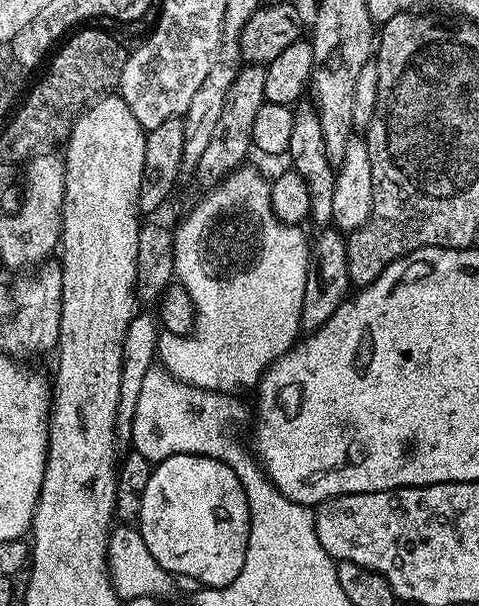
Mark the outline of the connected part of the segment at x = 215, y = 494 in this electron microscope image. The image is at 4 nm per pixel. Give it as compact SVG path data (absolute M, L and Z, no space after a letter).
M198 454L167 456L167 460L153 466L153 475L147 480L147 488L143 488L139 529L147 548L151 548L151 556L155 556L155 560L159 560L161 567L169 571L170 574L174 576L182 574L185 578L194 578L195 581L201 582L197 584L205 588L231 584L243 568L243 560L247 556L247 548L249 547L249 509L247 508L247 500L241 487L241 481L237 479L231 468L227 468L227 464L223 464L215 456L199 456Z

